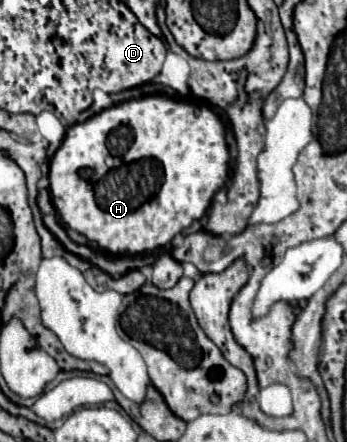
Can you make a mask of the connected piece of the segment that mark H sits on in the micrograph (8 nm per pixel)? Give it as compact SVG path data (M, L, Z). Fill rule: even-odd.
M167 95L145 97L145 99L135 99L135 101L125 101L121 105L113 105L109 109L103 109L101 113L93 115L91 119L87 119L83 123L71 125L67 129L67 135L65 135L61 147L55 151L55 155L53 155L51 163L49 163L49 183L51 183L49 189L53 193L53 207L57 209L59 219L69 229L75 229L77 233L81 233L83 237L87 237L89 243L95 243L97 247L101 247L103 251L107 251L113 257L119 257L119 255L137 257L137 255L141 255L145 251L153 251L157 247L165 247L167 243L171 243L171 239L175 235L179 235L193 221L199 221L205 215L205 211L207 211L213 195L227 181L227 173L229 173L227 161L229 161L229 151L227 151L227 143L225 143L225 127L221 123L221 119L213 113L211 107L203 105L199 109L199 113L195 113L195 105L183 103L183 101L175 101L175 99L171 99Z

